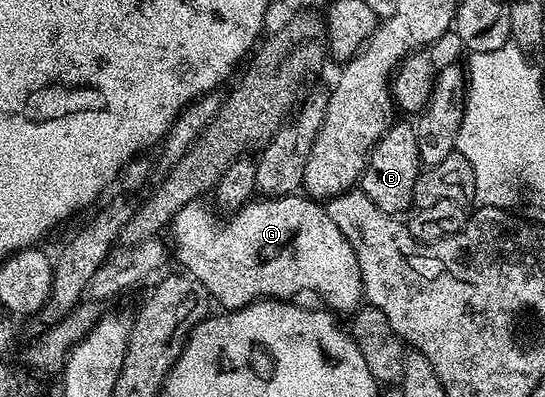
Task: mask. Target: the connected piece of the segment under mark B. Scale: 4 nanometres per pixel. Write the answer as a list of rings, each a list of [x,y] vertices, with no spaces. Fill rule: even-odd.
[[[394,122],[368,155],[368,164],[360,175],[358,188],[366,194],[366,198],[370,198],[370,202],[374,202],[374,206],[378,206],[378,210],[389,214],[404,214],[413,207],[414,182],[421,171],[415,127],[411,123]]]

